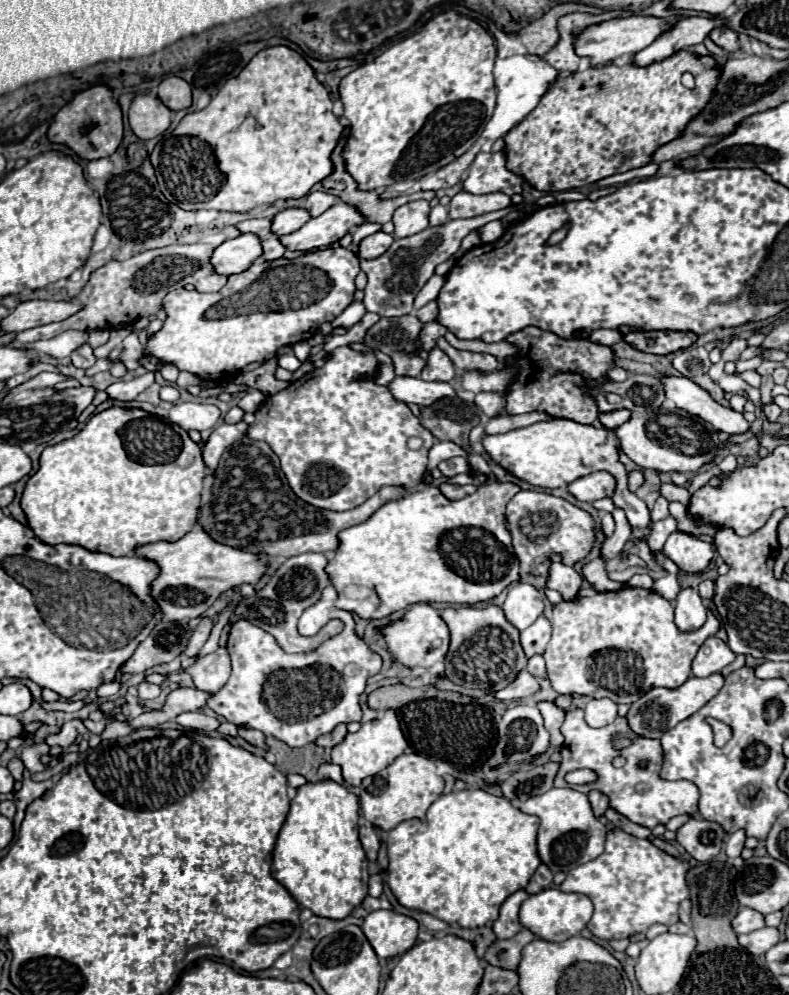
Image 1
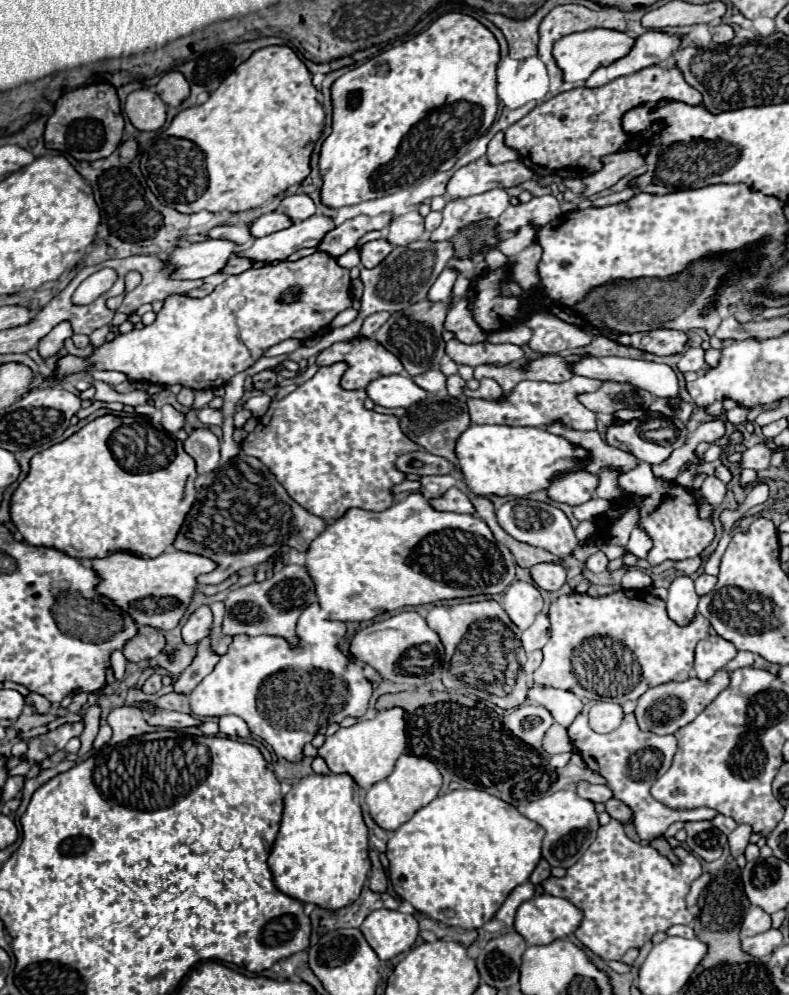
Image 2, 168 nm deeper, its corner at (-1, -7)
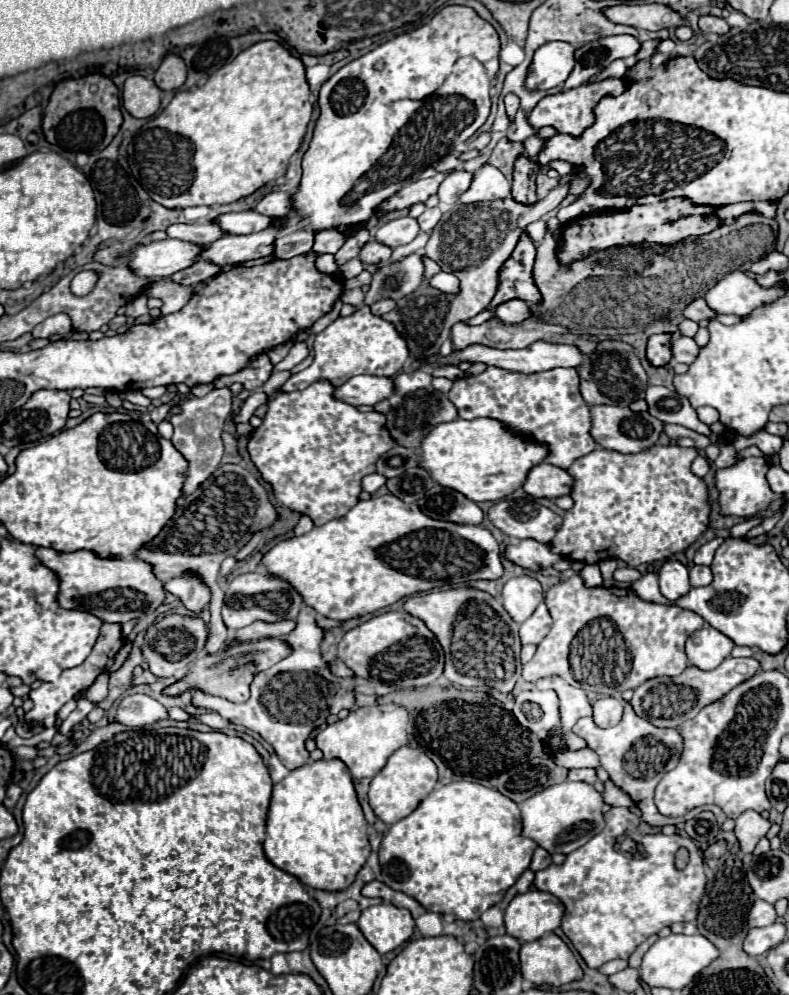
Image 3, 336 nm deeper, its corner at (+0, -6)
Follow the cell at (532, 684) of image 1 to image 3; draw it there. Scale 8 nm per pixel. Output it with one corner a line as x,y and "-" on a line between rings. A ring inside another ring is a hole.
548,676
536,682
536,688
540,690
556,690
558,698
560,698
560,716
562,716
562,730
566,730
566,734
570,736
570,748
582,748
584,740
580,740
578,736
572,734
572,726
578,718
584,716
592,716
592,704
588,702
588,696
582,688
574,688
570,686
566,680
562,680
560,676

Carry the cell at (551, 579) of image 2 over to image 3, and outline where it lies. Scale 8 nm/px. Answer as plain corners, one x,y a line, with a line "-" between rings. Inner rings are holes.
526,538
526,540
506,546
504,558
508,558
510,562
514,562
526,570
532,570
532,572
550,568
552,564
562,560
562,558
558,558
558,554
550,554
550,548
546,544
536,542
532,538

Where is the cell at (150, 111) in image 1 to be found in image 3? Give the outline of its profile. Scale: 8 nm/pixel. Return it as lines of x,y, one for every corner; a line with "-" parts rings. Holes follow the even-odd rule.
130,76
124,82
122,102
134,118
150,118
160,108
160,88
146,76

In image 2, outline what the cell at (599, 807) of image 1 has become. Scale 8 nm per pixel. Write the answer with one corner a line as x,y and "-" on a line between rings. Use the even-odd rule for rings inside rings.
579,781
577,783
577,793
583,799
589,799
593,803
607,803
613,797
613,791
605,785
591,785
587,781

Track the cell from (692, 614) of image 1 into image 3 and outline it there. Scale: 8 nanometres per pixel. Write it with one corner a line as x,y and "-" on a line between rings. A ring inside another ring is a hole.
666,560
660,570
658,570
658,584
662,596
668,600
676,600
686,590
690,590
690,580
688,580
688,568
678,562
678,560

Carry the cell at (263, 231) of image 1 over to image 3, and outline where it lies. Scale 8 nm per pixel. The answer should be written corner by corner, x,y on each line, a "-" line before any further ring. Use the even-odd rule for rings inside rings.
194,222
194,224
170,224
166,228
168,238
178,238
192,244
214,242
214,238
222,236
222,230
214,226
214,222

